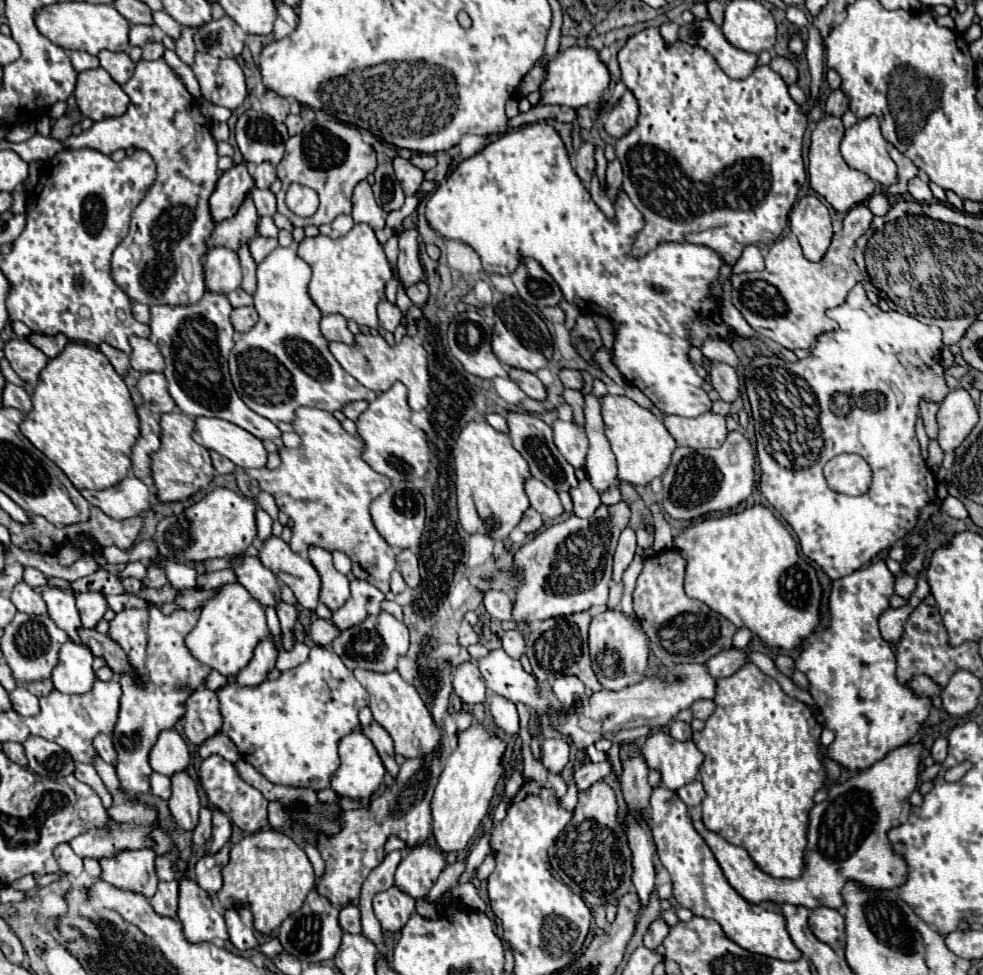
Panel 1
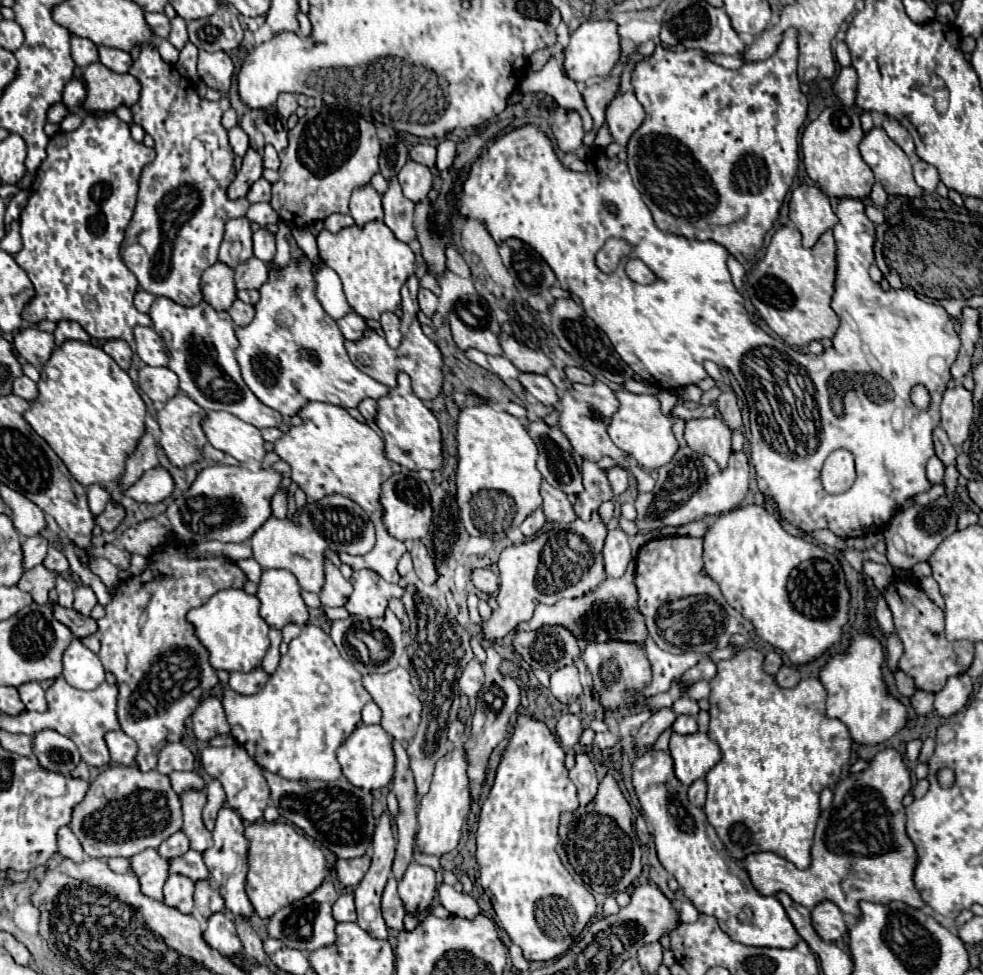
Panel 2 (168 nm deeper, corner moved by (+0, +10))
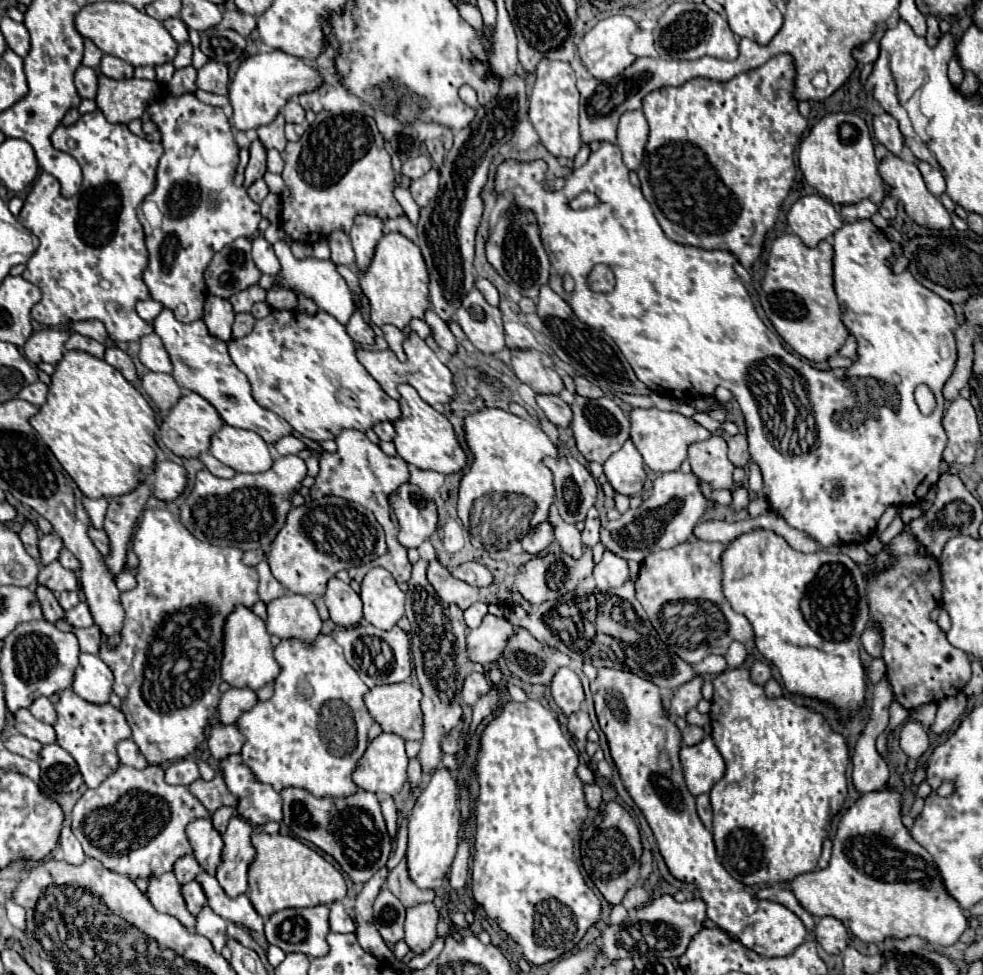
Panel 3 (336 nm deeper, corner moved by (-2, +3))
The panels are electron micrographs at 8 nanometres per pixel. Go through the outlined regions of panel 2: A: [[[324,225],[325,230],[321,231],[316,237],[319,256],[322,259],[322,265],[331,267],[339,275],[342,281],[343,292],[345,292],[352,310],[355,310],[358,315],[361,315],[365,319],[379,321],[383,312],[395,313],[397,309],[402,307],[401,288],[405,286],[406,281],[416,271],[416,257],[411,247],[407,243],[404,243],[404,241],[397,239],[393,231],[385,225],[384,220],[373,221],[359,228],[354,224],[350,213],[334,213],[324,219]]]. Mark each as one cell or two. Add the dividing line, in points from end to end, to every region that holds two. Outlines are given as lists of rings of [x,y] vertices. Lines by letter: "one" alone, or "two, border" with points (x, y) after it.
A: two, border (353, 223), (351, 226), (337, 232), (325, 230)

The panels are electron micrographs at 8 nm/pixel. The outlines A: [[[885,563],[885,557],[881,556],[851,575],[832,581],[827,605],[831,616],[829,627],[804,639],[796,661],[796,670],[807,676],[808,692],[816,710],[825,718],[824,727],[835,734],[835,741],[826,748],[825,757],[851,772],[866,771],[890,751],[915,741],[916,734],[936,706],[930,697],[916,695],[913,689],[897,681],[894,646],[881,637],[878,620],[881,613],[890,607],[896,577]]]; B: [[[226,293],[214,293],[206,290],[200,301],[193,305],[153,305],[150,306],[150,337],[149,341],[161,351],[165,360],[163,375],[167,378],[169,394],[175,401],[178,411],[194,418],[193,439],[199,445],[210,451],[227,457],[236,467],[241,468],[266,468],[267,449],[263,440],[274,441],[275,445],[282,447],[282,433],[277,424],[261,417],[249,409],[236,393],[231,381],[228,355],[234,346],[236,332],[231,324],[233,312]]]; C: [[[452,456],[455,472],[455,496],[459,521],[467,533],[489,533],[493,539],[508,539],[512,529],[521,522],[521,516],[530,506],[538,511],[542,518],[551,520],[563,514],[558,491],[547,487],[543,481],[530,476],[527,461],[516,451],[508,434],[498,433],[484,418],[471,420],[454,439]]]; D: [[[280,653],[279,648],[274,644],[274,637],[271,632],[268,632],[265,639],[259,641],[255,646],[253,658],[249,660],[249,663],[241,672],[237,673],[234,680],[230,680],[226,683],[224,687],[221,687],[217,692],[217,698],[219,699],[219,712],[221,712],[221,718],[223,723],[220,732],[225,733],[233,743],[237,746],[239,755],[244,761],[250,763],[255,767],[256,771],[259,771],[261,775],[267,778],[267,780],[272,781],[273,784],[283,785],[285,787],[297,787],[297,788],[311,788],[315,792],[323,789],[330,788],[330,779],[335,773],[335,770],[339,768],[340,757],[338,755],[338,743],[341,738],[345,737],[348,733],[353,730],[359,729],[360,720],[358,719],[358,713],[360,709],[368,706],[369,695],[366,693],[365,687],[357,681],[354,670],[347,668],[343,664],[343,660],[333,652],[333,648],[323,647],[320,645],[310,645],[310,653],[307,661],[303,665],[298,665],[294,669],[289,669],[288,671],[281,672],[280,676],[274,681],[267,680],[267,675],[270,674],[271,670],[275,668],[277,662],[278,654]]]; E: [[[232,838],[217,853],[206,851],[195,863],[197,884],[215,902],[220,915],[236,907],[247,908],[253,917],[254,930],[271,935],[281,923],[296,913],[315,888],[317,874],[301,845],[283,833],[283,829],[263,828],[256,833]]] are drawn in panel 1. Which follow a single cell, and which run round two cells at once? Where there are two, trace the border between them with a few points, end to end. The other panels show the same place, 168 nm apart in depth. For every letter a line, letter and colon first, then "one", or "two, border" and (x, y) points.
A: one
B: two, border (194, 418), (201, 415), (224, 418), (248, 430), (262, 440)
C: two, border (530, 476), (523, 483), (523, 489), (530, 505)
D: two, border (233, 680), (244, 687), (251, 687), (266, 680)
E: two, border (235, 839), (230, 846), (227, 862), (218, 871), (221, 876), (221, 885), (213, 899)

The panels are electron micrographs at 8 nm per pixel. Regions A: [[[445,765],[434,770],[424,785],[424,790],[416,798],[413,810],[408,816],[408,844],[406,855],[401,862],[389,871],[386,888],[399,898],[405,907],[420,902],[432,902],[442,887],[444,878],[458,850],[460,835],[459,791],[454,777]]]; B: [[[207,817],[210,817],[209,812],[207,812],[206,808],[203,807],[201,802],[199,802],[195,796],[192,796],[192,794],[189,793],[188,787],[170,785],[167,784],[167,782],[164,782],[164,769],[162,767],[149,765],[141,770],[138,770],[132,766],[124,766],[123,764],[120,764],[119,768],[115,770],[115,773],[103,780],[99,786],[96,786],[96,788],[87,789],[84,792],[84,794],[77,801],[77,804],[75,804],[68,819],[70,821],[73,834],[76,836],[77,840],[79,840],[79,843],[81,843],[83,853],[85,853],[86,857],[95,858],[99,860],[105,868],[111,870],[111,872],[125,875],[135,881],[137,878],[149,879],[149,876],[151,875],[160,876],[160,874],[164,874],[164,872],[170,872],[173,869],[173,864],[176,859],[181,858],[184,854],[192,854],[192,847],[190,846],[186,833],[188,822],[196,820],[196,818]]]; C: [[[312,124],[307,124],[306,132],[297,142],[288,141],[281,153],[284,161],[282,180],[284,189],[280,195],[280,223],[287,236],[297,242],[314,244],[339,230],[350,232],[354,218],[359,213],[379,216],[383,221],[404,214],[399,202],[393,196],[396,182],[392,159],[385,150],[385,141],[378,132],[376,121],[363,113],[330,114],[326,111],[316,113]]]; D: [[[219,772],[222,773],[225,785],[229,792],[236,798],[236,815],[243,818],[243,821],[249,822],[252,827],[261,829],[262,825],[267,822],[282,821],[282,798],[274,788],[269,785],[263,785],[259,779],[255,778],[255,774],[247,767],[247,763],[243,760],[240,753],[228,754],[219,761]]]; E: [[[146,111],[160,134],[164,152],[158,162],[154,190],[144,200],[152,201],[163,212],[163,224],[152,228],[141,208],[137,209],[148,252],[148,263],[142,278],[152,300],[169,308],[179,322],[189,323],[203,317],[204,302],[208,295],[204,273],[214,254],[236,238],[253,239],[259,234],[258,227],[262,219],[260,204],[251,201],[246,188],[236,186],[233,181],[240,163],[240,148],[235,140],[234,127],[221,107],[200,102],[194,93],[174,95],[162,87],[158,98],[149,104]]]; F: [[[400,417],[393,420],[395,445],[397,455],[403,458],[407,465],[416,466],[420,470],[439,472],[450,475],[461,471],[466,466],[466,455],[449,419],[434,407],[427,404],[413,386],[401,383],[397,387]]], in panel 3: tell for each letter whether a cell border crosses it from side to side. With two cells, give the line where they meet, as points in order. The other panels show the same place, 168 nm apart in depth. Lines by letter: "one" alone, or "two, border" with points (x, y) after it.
A: two, border (406, 855), (406, 867), (410, 878), (421, 889), (431, 888), (436, 892)
B: one
C: one
D: one
E: one
F: one

